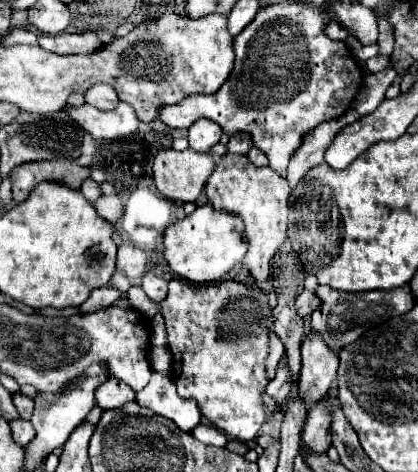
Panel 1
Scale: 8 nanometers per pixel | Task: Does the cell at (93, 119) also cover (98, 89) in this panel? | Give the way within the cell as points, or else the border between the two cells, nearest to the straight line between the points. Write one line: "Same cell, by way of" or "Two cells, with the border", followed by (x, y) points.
Two cells, with the border (84, 103), (90, 104), (91, 106), (98, 108), (99, 110), (113, 110), (114, 107), (117, 107), (117, 104), (119, 103), (120, 99)

